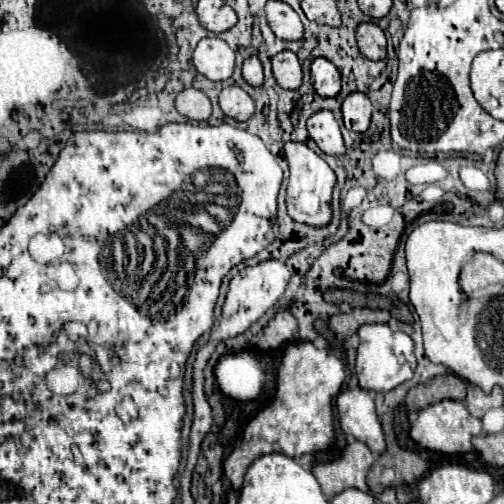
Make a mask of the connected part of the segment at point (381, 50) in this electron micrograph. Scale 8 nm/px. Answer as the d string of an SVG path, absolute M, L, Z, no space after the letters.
M363 22L357 26L357 44L363 56L367 56L369 60L383 60L385 58L385 48L387 48L387 40L383 30L373 24L373 22Z

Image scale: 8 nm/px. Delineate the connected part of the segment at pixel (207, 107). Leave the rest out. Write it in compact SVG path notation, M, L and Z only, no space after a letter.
M185 88L177 98L175 98L175 110L189 120L203 122L211 116L211 102L209 98L195 88Z

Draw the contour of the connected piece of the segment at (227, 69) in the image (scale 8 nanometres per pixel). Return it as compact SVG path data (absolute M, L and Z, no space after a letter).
M203 38L193 52L193 66L205 78L223 82L233 74L235 52L221 38Z

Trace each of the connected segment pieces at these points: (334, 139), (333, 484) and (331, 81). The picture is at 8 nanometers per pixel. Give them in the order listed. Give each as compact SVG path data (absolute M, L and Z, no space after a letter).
M319 110L307 120L307 130L323 154L343 154L343 136L335 116L329 110Z
M353 440L347 444L347 448L341 452L337 460L313 464L311 472L317 478L323 494L331 500L337 492L347 488L369 492L365 484L365 474L371 464L373 464L371 450L363 442Z
M325 58L313 60L311 78L313 78L313 86L319 96L337 96L341 90L341 74Z

